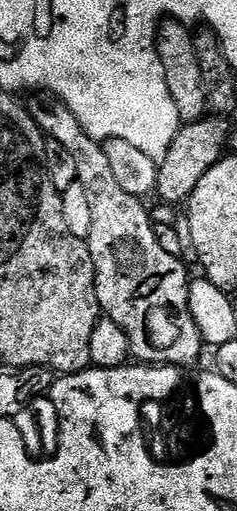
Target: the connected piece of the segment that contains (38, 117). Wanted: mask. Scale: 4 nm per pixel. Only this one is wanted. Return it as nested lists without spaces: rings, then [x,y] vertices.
[[[34,92],[25,99],[24,105],[32,120],[47,138],[56,140],[56,144],[64,144],[64,148],[76,160],[76,176],[79,184],[88,192],[88,205],[92,211],[92,232],[88,245],[94,261],[96,276],[96,292],[101,313],[110,318],[124,332],[130,341],[130,353],[139,363],[156,366],[176,366],[187,368],[204,351],[204,343],[196,328],[196,320],[192,320],[190,311],[191,275],[186,275],[186,262],[176,256],[168,256],[164,248],[160,248],[160,240],[156,240],[155,223],[150,222],[150,214],[145,210],[143,199],[132,196],[120,188],[116,176],[106,155],[106,147],[98,142],[84,128],[80,128],[80,120],[72,116],[68,104],[64,104],[53,94]]]

